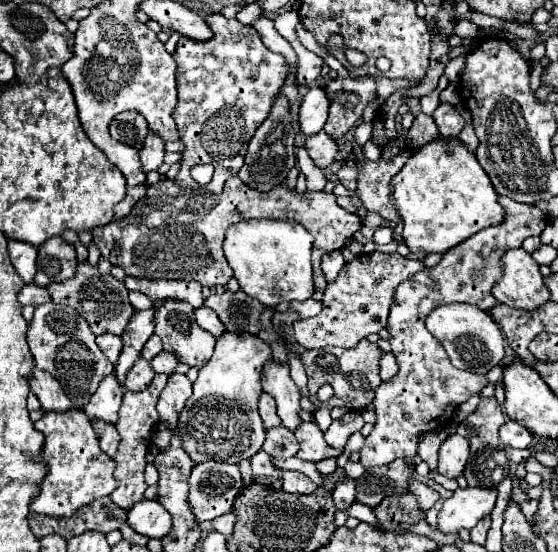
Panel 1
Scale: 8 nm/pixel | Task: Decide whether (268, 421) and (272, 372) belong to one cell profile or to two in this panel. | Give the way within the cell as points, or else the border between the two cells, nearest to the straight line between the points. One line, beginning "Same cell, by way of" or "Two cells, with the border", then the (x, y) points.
Two cells, with the border (263, 392), (270, 394), (275, 399), (277, 414), (279, 415), (282, 425)

